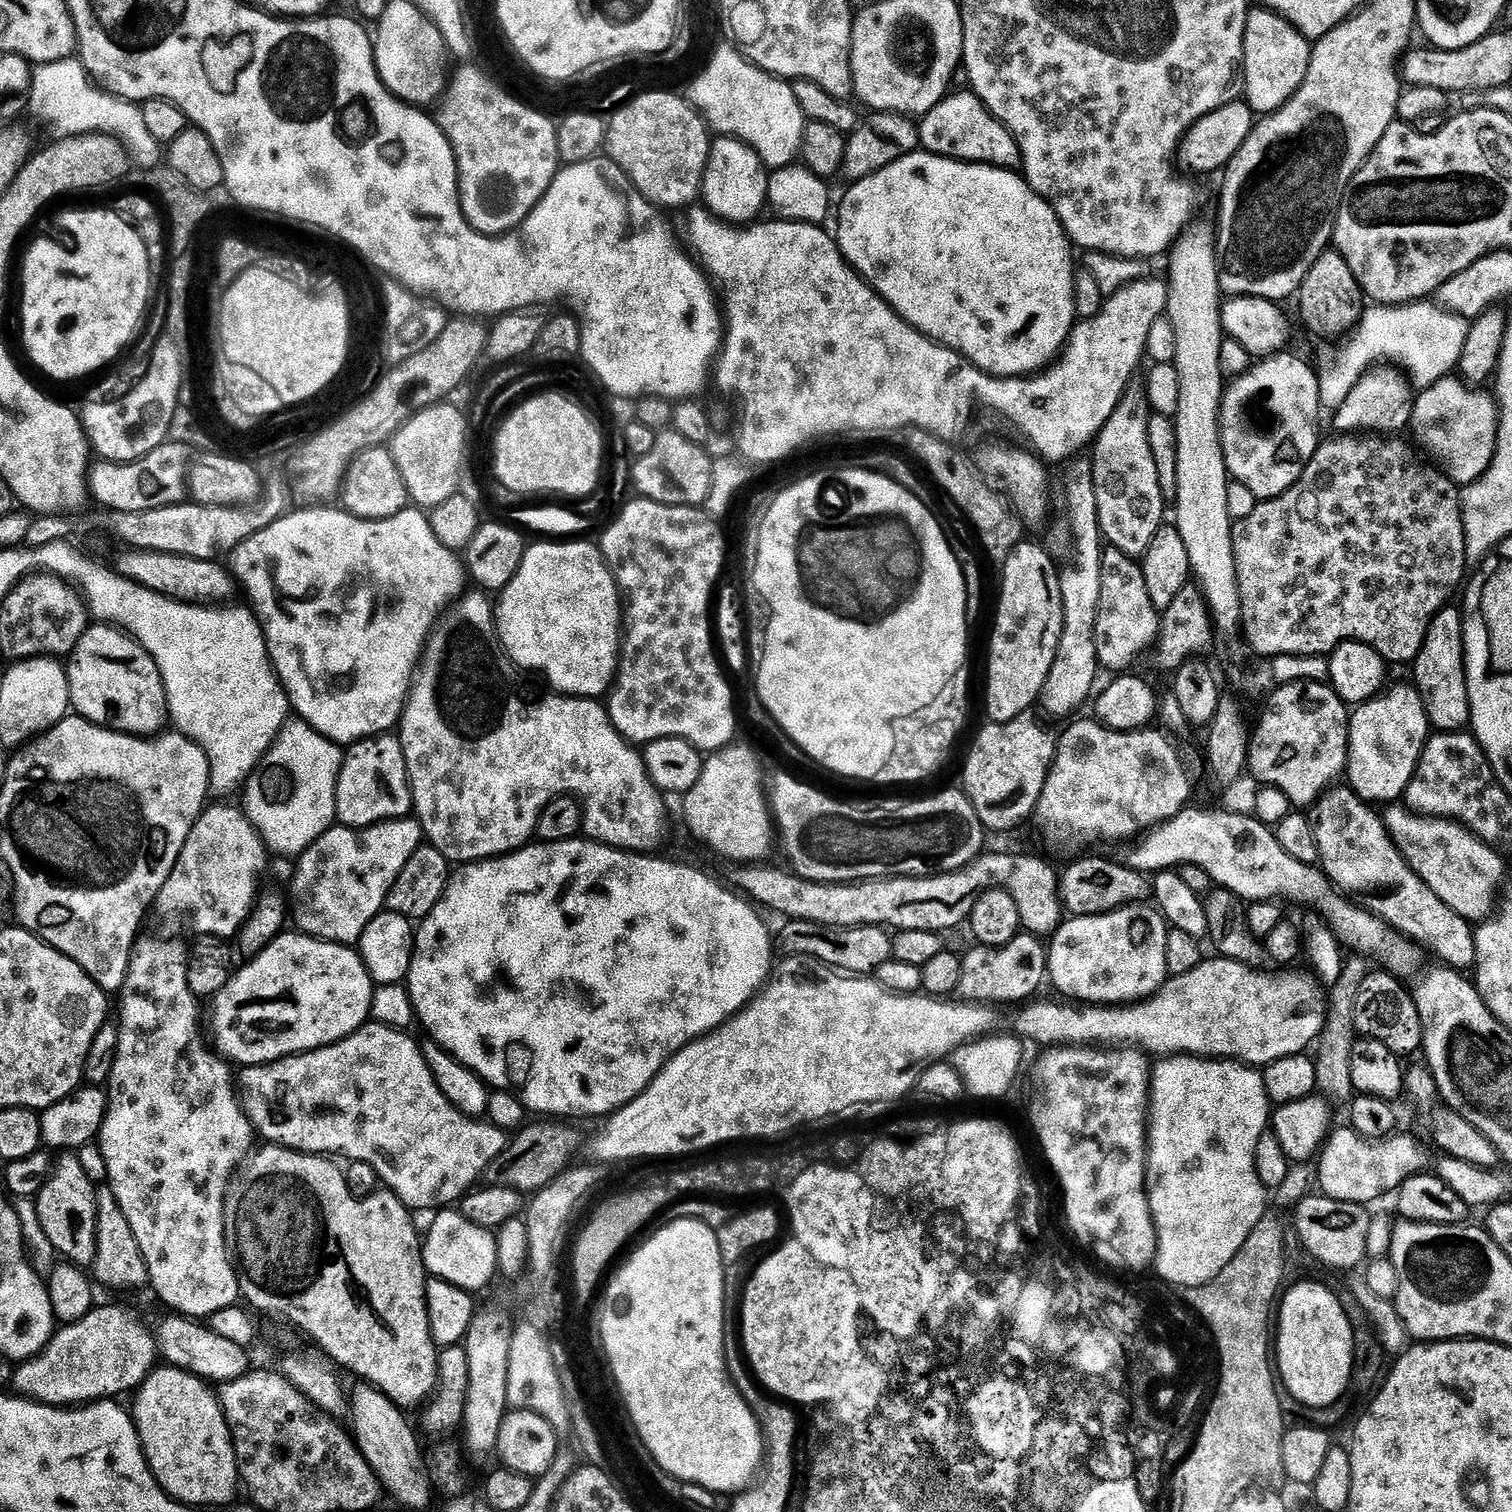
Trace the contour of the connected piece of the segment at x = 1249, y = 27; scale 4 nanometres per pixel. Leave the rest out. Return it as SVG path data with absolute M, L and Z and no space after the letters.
M1263 6L1253 7L1249 11L1244 35L1244 90L1242 96L1247 100L1253 112L1267 114L1278 111L1302 86L1311 61L1312 44L1290 21Z

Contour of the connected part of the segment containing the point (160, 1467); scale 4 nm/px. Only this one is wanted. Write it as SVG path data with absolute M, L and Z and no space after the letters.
M171 1366L163 1367L157 1372L149 1371L134 1396L136 1433L140 1435L140 1444L144 1448L144 1457L148 1460L148 1469L154 1474L160 1487L181 1504L228 1504L236 1496L240 1469L236 1467L236 1451L232 1445L230 1426L224 1417L219 1395L209 1381L201 1380L194 1373Z

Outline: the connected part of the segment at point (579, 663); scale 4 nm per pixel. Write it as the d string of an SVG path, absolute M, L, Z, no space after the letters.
M544 542L548 544L536 544L525 551L522 558L522 566L518 574L499 593L494 604L494 619L496 621L496 633L500 639L500 648L511 658L517 669L529 668L532 672L544 672L544 676L553 684L557 693L565 696L578 696L581 698L600 698L611 689L612 681L616 678L616 670L620 663L620 649L622 647L622 597L620 589L616 587L616 579L612 576L612 570L604 561L604 553L595 543L572 544L576 542Z

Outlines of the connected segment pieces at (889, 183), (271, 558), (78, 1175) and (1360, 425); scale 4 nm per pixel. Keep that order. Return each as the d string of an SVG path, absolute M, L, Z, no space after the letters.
M917 150L894 161L890 166L855 181L849 188L852 189L845 194L844 201L841 204L839 201L838 215L835 217L836 245L840 247L844 259L906 323L924 333L929 340L943 344L953 352L959 352L974 367L981 368L991 376L1035 374L1059 357L1078 320L1074 310L1074 278L1078 271L1077 265L1072 265L1074 245L1064 233L1062 222L1054 214L1047 200L1028 185L1023 175L1006 168L994 168L991 164L969 164L963 160L950 160L946 156L934 156L931 152Z
M304 506L301 512L289 511L270 526L266 526L266 530L238 545L236 551L231 553L230 568L239 587L240 584L244 587L249 600L247 603L264 629L268 657L272 659L272 667L276 669L276 676L288 695L289 705L294 709L295 715L321 732L327 740L333 740L341 746L351 746L358 740L391 733L399 725L400 717L404 715L404 704L408 701L408 690L412 687L412 674L420 662L420 654L436 627L436 621L448 605L465 591L466 568L457 553L451 552L446 546L442 546L442 542L438 542L438 538L434 538L434 530L423 511L405 510L394 514L394 518L389 520L360 520L339 507L328 507L332 506Z
M60 1154L55 1157L46 1186L42 1186L34 1198L38 1219L46 1237L53 1243L57 1257L69 1264L91 1266L96 1257L97 1191L97 1185L86 1178L86 1170L82 1170L82 1162L78 1162L76 1155Z
M1382 366L1369 371L1356 383L1346 402L1342 402L1342 406L1335 409L1333 416L1336 417L1333 418L1332 424L1340 434L1400 434L1403 428L1405 431L1412 423L1413 403L1414 389L1411 383L1393 367Z

